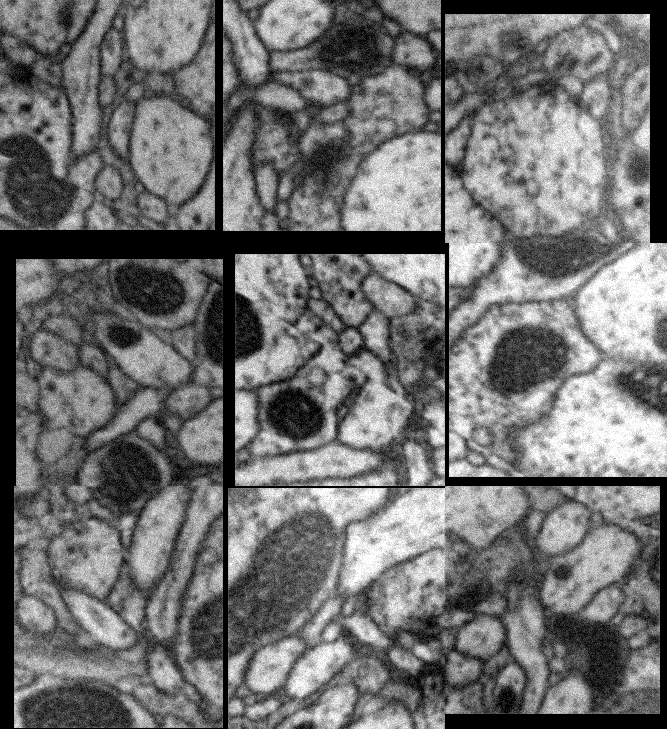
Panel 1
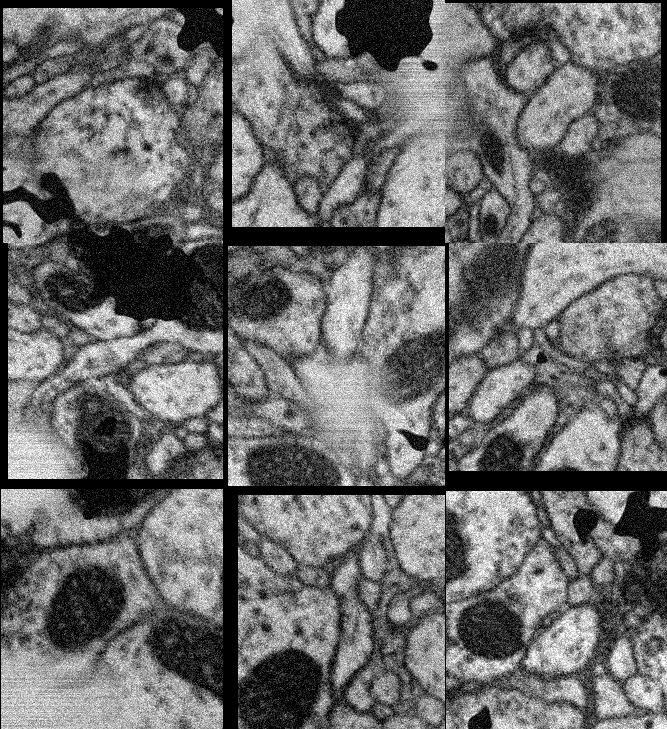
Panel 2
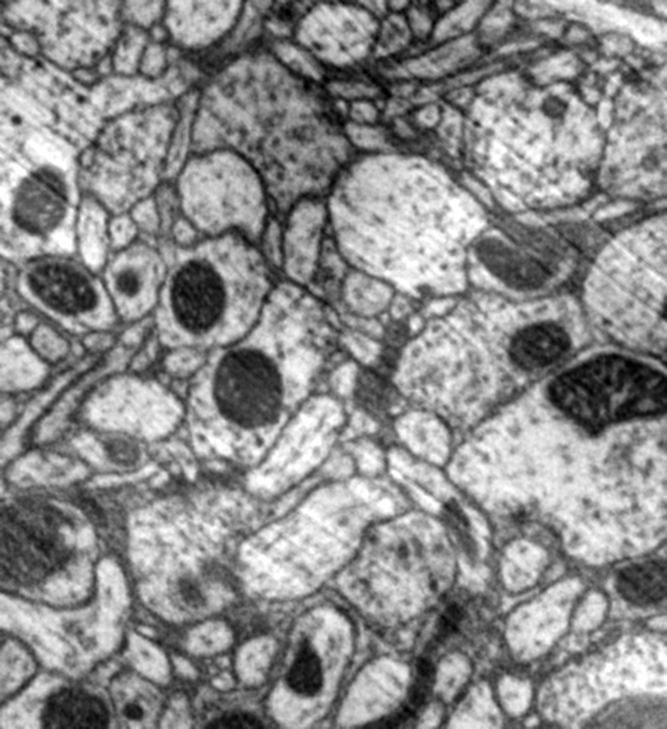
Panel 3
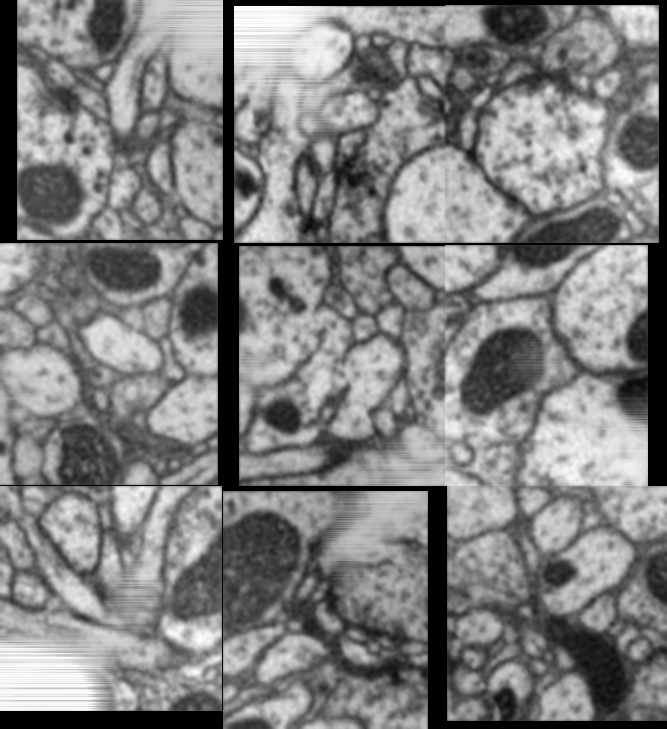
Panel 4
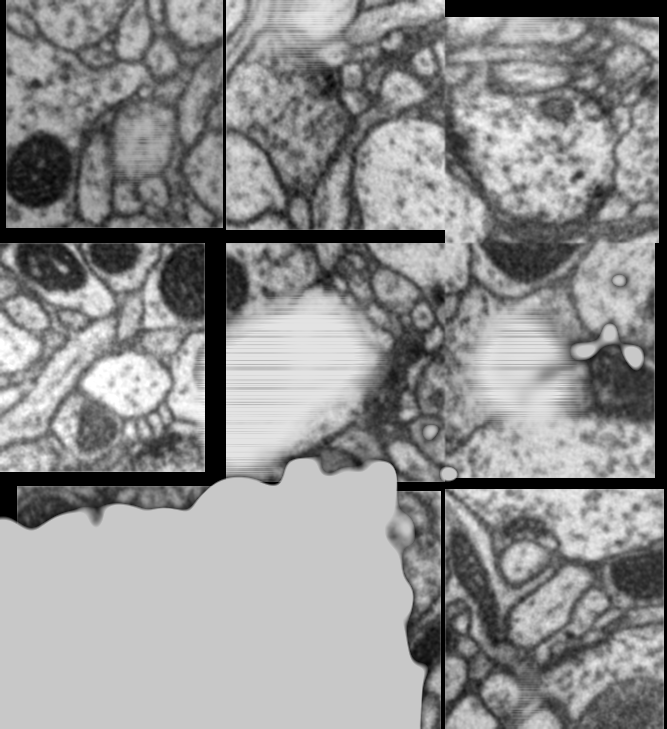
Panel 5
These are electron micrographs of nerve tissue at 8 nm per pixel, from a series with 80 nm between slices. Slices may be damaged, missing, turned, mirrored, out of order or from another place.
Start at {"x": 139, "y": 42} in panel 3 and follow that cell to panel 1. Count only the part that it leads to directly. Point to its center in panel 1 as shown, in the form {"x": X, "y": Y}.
{"x": 113, "y": 54}

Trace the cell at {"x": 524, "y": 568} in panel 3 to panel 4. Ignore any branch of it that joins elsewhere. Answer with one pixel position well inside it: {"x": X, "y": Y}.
{"x": 557, "y": 526}

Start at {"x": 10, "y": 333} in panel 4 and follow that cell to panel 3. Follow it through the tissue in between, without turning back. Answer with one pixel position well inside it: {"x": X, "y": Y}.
{"x": 54, "y": 347}

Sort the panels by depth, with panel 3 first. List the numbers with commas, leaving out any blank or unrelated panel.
3, 5, 2, 1, 4

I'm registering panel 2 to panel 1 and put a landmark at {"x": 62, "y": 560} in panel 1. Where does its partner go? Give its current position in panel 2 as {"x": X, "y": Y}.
{"x": 267, "y": 309}

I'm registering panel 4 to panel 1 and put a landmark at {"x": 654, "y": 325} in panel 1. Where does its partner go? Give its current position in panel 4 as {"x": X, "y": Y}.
{"x": 632, "y": 318}

